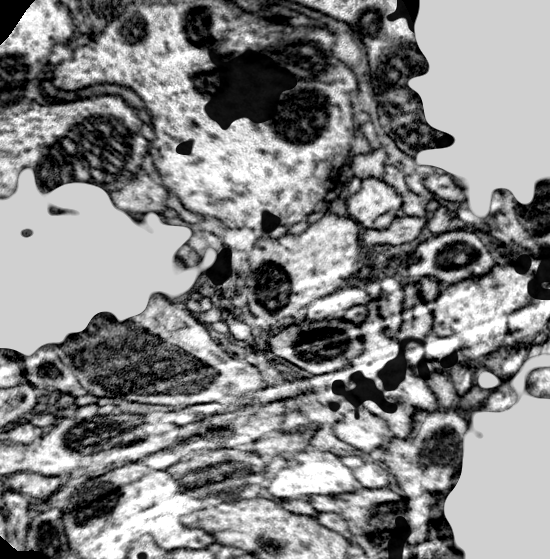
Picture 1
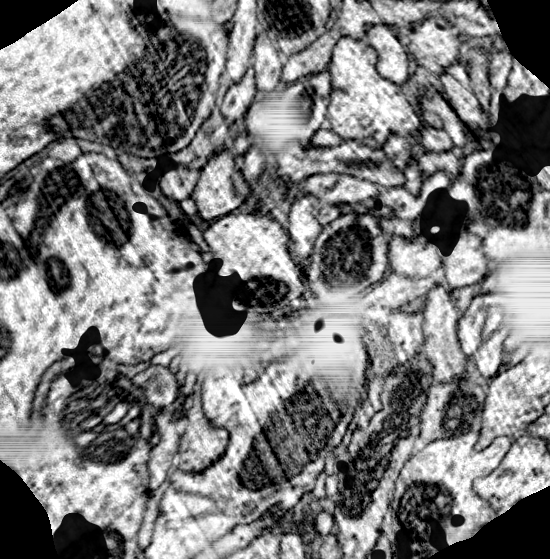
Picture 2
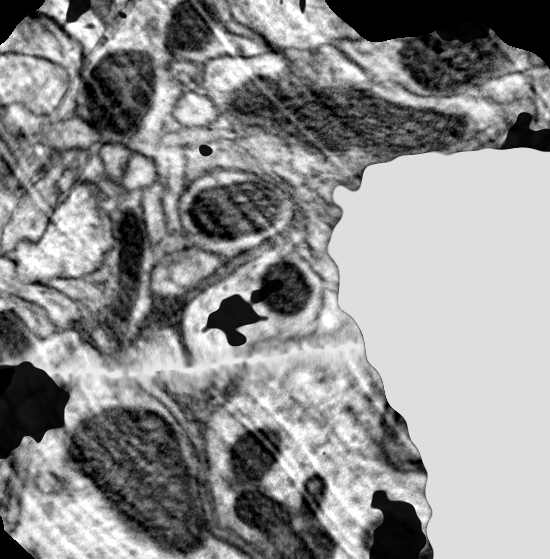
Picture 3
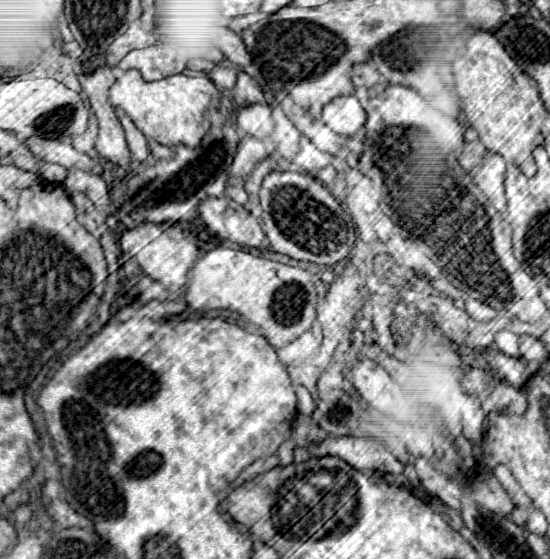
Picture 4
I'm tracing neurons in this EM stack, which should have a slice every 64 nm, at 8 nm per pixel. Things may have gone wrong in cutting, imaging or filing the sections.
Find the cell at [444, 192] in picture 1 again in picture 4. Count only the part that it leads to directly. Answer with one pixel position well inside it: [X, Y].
[79, 182]

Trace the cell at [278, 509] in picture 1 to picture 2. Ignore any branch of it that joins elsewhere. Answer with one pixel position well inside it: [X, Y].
[518, 395]

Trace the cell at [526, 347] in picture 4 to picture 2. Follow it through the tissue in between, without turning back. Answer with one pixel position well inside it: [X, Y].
[329, 552]

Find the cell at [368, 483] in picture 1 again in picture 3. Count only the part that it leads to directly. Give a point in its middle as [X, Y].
[181, 70]

